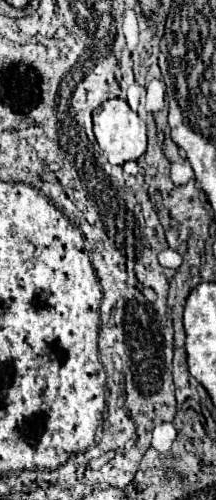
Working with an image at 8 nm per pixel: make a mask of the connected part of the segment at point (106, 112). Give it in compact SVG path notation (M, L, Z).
M108 99L94 111L94 137L112 165L124 165L126 161L136 161L146 151L146 125L140 121L126 101Z

